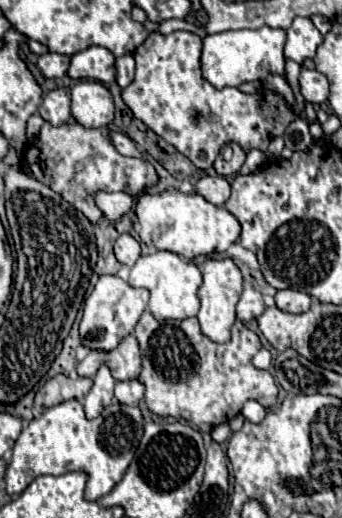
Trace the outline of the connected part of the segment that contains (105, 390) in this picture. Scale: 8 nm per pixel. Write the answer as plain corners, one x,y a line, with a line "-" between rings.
104,364
98,368
94,376
94,386
84,398
84,410
86,418
96,418
114,398
114,384
116,380
110,374
110,368

